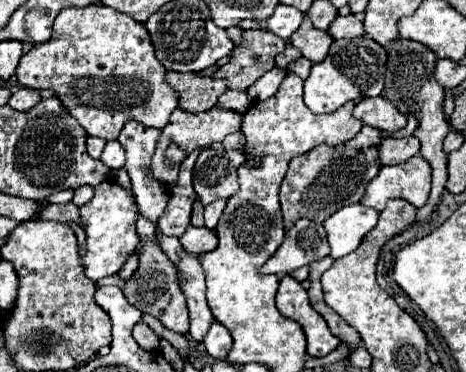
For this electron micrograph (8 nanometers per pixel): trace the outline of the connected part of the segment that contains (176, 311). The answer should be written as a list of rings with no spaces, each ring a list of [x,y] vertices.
[[[139,216],[139,220],[137,220],[137,234],[141,238],[141,254],[139,254],[141,258],[139,258],[137,270],[123,286],[123,294],[129,304],[137,306],[143,314],[151,314],[157,320],[161,320],[161,324],[165,328],[179,332],[179,334],[187,334],[189,332],[189,316],[187,316],[185,296],[177,284],[177,270],[175,270],[173,262],[165,256],[165,252],[153,242],[155,226],[149,224],[149,220],[145,220],[143,216]]]

